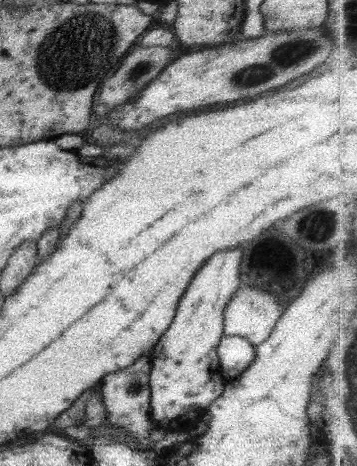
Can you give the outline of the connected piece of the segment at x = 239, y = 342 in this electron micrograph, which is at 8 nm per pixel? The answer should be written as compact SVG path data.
M222 336L217 346L219 372L225 380L236 378L255 357L255 347L239 336Z

